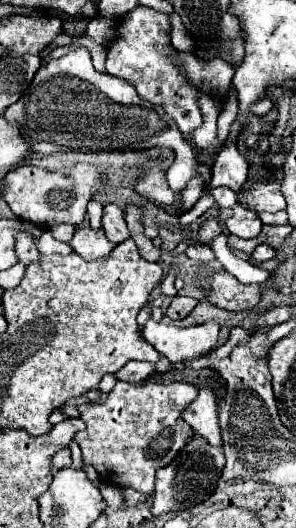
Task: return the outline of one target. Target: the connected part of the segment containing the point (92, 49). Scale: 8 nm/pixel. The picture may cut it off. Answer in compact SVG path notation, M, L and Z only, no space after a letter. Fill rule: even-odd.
M85 35L74 38L73 44L87 47L92 59L92 63L94 63L94 67L96 67L98 71L104 71L104 57L106 57L107 53L104 46L94 43L89 38L86 38Z

